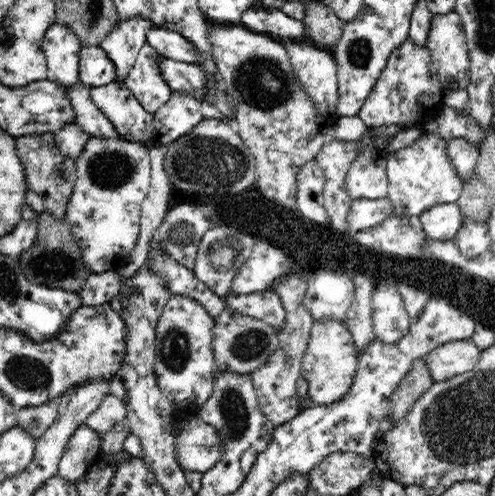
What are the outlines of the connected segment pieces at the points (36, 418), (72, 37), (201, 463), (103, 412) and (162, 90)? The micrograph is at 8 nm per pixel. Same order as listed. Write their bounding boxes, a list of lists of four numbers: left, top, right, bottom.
[[17,399,59,438],[40,22,81,86],[176,411,224,472],[84,394,127,435],[124,43,173,114]]

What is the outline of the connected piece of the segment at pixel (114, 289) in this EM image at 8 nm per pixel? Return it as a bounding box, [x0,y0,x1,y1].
[78,272,121,306]

